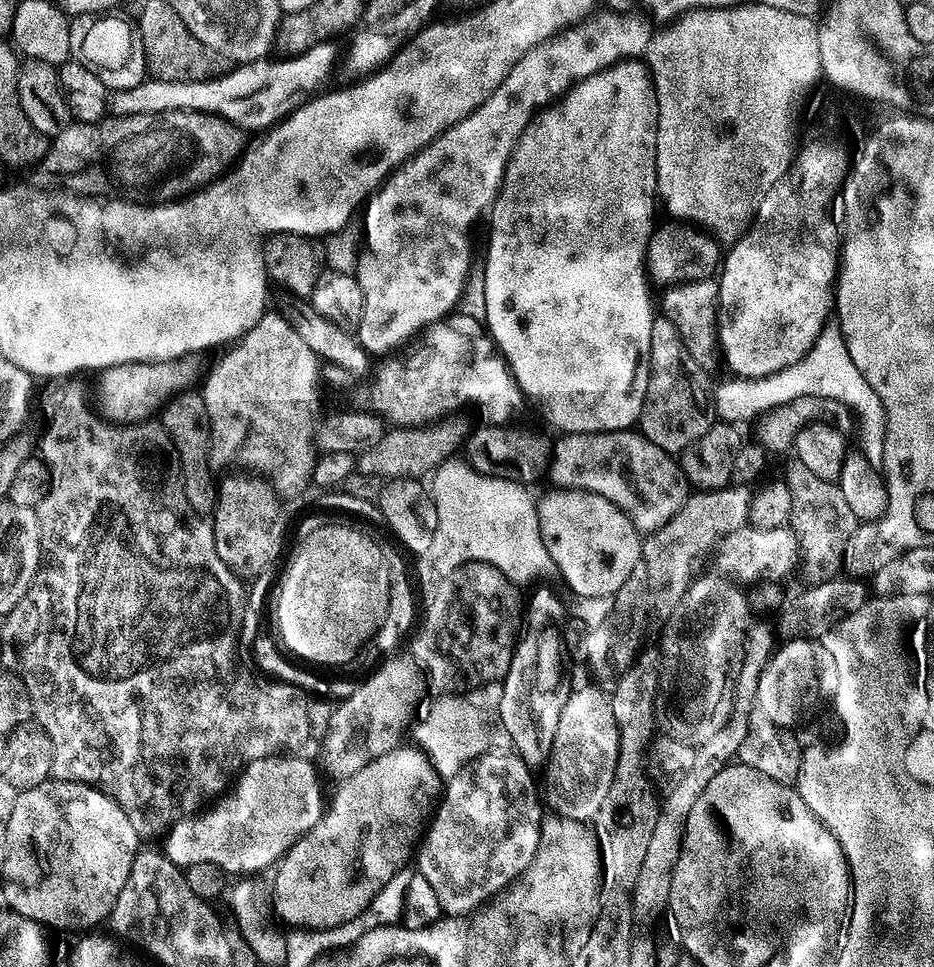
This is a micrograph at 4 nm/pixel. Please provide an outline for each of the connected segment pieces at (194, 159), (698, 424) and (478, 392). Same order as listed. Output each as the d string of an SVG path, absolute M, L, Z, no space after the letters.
M151 112L150 114L134 114L133 116L113 115L96 124L84 124L74 122L62 130L62 134L51 137L46 154L31 169L31 187L45 190L59 190L71 192L78 196L90 196L93 198L119 198L121 200L135 200L146 204L166 204L170 200L179 200L193 192L197 188L203 188L209 181L215 180L217 176L232 162L239 157L246 146L245 133L228 120L220 116L211 116L208 112Z
M663 314L652 321L650 330L650 370L646 398L640 411L638 431L654 446L663 452L679 454L689 448L714 423L710 411L710 384L705 365L700 364L686 350L686 342L682 342L682 334L674 330L674 322L670 322Z
M449 314L440 320L437 324L432 325L431 328L427 329L427 332L423 335L422 341L424 344L417 343L412 353L409 354L405 360L392 360L396 358L390 358L386 364L382 365L380 369L378 367L374 372L374 379L376 378L376 404L377 409L383 408L383 410L388 414L387 419L391 421L393 425L402 428L423 428L425 426L435 425L437 422L443 421L451 412L456 412L459 408L464 408L467 404L473 404L474 407L480 411L480 416L485 425L488 426L508 426L513 423L512 420L520 411L523 410L524 404L526 405L526 397L520 388L516 384L516 379L512 377L512 373L509 372L507 364L504 363L503 356L496 351L496 346L492 342L492 337L488 335L487 327L477 317L470 316L467 314L461 314L461 316L456 316L457 314Z

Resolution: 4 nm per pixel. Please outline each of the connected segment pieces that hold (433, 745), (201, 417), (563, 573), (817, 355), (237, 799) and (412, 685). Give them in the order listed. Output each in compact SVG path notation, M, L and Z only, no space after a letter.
M495 680L494 682L490 682L489 684L478 686L477 688L475 688L474 690L470 690L469 692L456 692L452 696L436 696L433 701L433 704L430 705L428 708L428 713L426 713L424 717L422 717L423 715L421 715L419 719L417 719L415 723L411 725L410 736L413 736L413 738L416 739L416 741L414 741L415 747L419 749L421 753L423 753L428 763L436 769L437 776L441 778L447 778L453 776L454 774L458 774L458 770L462 770L462 766L466 766L474 758L478 758L482 754L493 751L495 744L492 743L495 742L496 732L498 736L498 729L500 728L500 703L502 702L502 683L499 680Z
M180 390L167 397L158 419L174 442L174 450L180 456L180 477L186 490L186 502L198 516L207 517L216 505L217 485L212 484L214 469L210 463L210 433L208 415L203 395L199 391Z
M577 488L552 490L544 500L539 501L536 517L540 523L542 542L546 542L546 550L550 550L550 558L556 563L556 572L568 583L569 590L580 596L589 596L592 600L599 596L615 597L622 582L630 578L630 570L634 570L640 557L642 533L631 518L614 506L614 502Z
M834 322L824 325L823 330L815 338L814 346L798 362L792 363L790 366L784 367L770 376L762 376L758 379L746 379L744 377L728 378L728 381L718 385L717 388L715 385L712 392L712 410L715 417L725 423L743 424L742 422L748 420L750 422L755 421L772 409L792 402L796 398L810 397L811 395L824 398L838 398L840 402L856 413L857 421L859 422L856 431L857 438L860 438L860 444L858 444L859 451L863 453L871 466L877 470L881 469L884 464L885 426L888 421L885 416L885 407L882 406L882 400L875 393L873 387L870 386L866 378L859 373L854 362L851 361L849 351L846 350L845 340L841 336L840 327Z
M281 754L250 762L235 777L234 787L225 791L211 807L175 821L167 829L168 837L162 845L164 855L168 856L170 862L181 866L213 864L225 874L257 874L279 862L295 846L296 841L322 819L326 811L326 792L324 796L320 789L320 776L315 768L303 760L300 754Z
M404 656L386 661L369 680L357 683L354 694L336 704L336 713L324 736L324 764L330 775L337 776L337 781L347 780L371 760L398 748L402 742L400 738L409 731L426 685L415 660Z

